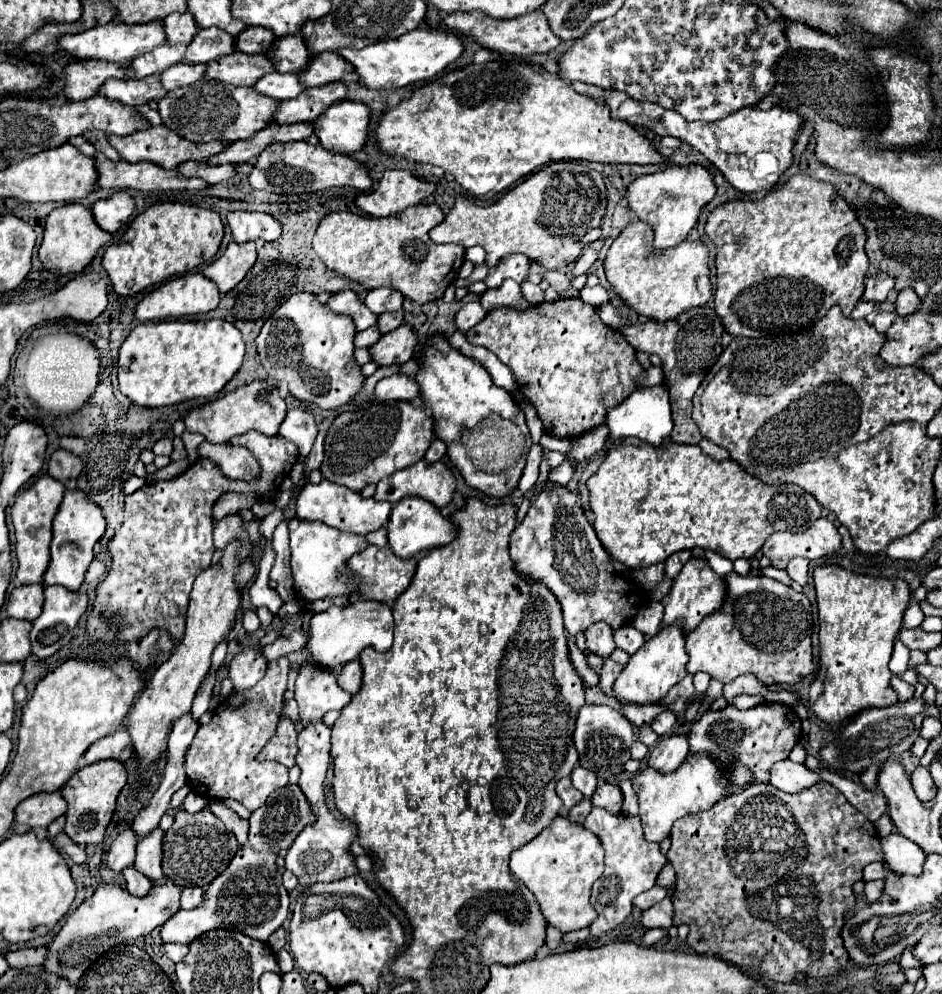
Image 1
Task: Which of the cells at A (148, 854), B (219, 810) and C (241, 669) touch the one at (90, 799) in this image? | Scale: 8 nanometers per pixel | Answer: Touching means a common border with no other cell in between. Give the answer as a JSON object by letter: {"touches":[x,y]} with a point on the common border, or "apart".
{"A":"apart","B":"apart","C":"apart"}

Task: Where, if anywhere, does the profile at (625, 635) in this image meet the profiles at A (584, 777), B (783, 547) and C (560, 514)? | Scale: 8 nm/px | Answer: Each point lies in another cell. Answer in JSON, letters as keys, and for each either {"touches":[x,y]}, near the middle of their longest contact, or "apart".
{"A":"apart","B":"apart","C":{"touches":[622,625]}}

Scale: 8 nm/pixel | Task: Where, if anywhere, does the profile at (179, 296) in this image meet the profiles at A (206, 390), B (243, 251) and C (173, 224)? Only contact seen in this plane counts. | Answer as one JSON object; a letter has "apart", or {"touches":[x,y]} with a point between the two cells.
{"A":{"touches":[173,318]},"B":{"touches":[212,281]},"C":{"touches":[173,276]}}

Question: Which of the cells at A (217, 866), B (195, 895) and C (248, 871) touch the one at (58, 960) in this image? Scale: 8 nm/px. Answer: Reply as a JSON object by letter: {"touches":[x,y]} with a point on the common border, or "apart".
{"A":{"touches":[173,883]},"B":{"touches":[180,898]},"C":{"touches":[169,918]}}

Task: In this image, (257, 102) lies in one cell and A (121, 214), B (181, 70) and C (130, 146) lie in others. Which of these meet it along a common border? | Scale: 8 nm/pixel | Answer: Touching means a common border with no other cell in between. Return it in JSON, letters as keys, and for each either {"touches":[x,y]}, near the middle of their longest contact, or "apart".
{"A":"apart","B":{"touches":[185,85]},"C":{"touches":[189,139]}}

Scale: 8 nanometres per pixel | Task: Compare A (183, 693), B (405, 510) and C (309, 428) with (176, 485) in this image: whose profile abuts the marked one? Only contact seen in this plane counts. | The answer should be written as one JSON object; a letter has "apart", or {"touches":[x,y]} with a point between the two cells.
{"A":{"touches":[189,601]},"B":"apart","C":{"touches":[291,441]}}

